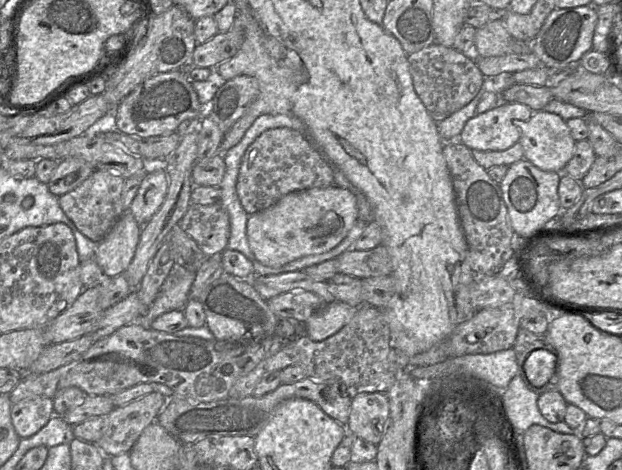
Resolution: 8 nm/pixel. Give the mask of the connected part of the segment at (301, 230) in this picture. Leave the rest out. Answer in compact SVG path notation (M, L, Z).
M332 185L290 192L276 203L248 217L246 234L255 259L279 267L295 259L330 251L347 236L358 219L355 195Z

